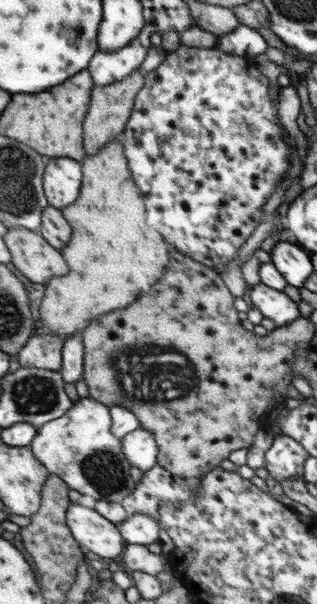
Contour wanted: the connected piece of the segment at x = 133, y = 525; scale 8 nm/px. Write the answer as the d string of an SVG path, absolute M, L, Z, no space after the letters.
M134 513L127 516L120 523L120 532L133 545L149 545L157 541L160 525L157 519L153 519L142 513Z

